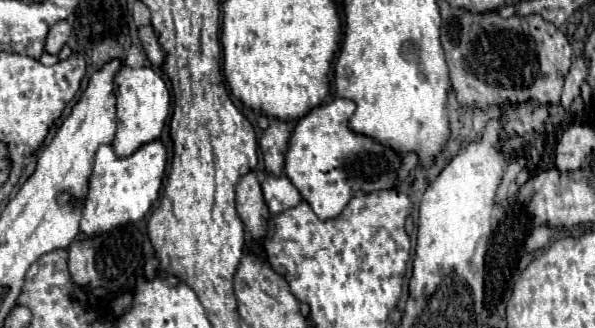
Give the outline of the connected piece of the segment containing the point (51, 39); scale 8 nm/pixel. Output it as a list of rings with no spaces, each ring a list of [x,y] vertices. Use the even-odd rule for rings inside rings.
[[[65,20],[57,22],[55,26],[51,26],[51,30],[49,30],[49,34],[47,34],[47,42],[45,42],[45,52],[57,56],[57,52],[59,52],[59,50],[63,48],[63,44],[67,42],[69,34],[71,34],[71,26],[69,26]]]

